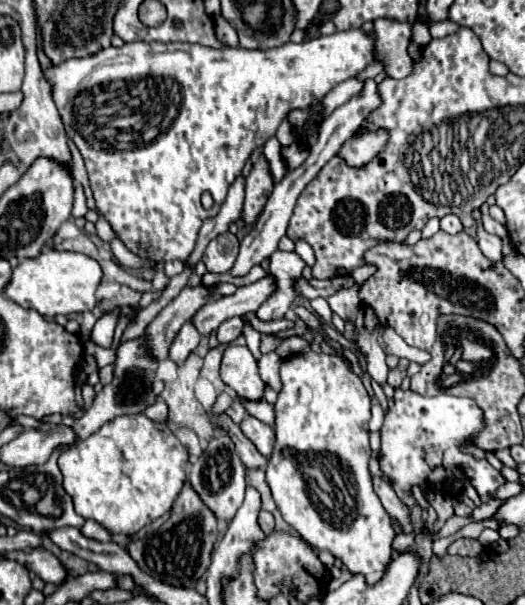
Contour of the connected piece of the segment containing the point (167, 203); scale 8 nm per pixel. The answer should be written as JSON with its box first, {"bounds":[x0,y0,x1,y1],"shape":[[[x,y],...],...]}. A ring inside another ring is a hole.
{"bounds":[44,29,376,271],"shape":[[[352,29],[352,31],[322,35],[322,37],[316,37],[314,41],[284,43],[280,47],[266,49],[266,51],[264,49],[242,49],[242,47],[210,49],[210,47],[190,45],[190,43],[178,43],[178,49],[176,49],[176,45],[164,45],[164,43],[126,43],[122,49],[110,47],[110,49],[98,53],[96,57],[68,59],[58,67],[50,67],[48,71],[44,71],[44,75],[52,85],[54,103],[58,107],[58,113],[66,127],[66,135],[76,143],[76,147],[80,149],[82,157],[84,157],[88,179],[90,179],[90,189],[92,189],[98,213],[102,213],[102,217],[112,225],[116,237],[132,253],[152,259],[156,263],[152,269],[160,271],[164,267],[164,263],[170,259],[180,259],[180,261],[188,259],[188,255],[192,253],[192,249],[196,245],[198,229],[202,227],[202,221],[206,217],[218,215],[218,209],[220,209],[222,201],[226,199],[230,181],[234,181],[234,177],[238,177],[238,173],[242,173],[242,167],[244,167],[246,159],[252,155],[252,151],[260,149],[276,133],[280,121],[284,121],[290,111],[306,109],[310,103],[322,101],[322,97],[334,85],[338,85],[350,77],[356,77],[364,67],[368,67],[374,61],[376,61],[374,59],[374,37],[366,37],[366,33],[362,33],[360,29]],[[204,191],[208,191],[214,199],[214,205],[208,211],[200,203],[200,195]]]}

